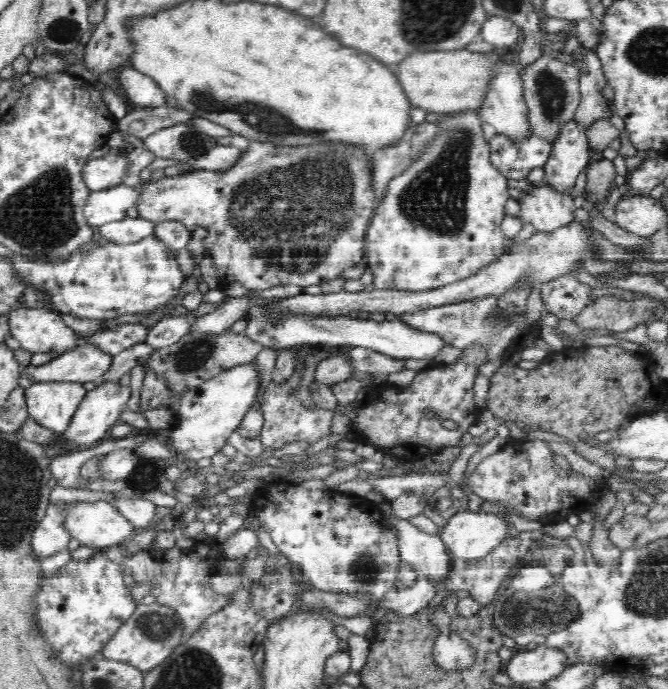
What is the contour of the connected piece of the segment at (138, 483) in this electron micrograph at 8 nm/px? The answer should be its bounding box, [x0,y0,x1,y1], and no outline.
[124,453,164,490]

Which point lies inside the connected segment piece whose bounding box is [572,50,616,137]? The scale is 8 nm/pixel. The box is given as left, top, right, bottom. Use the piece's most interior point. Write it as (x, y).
(594, 107)

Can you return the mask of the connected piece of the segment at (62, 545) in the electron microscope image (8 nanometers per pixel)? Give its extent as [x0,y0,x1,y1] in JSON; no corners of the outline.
[33,502,70,559]

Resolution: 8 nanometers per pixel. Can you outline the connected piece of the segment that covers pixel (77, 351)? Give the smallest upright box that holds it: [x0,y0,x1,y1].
[22,341,114,383]

